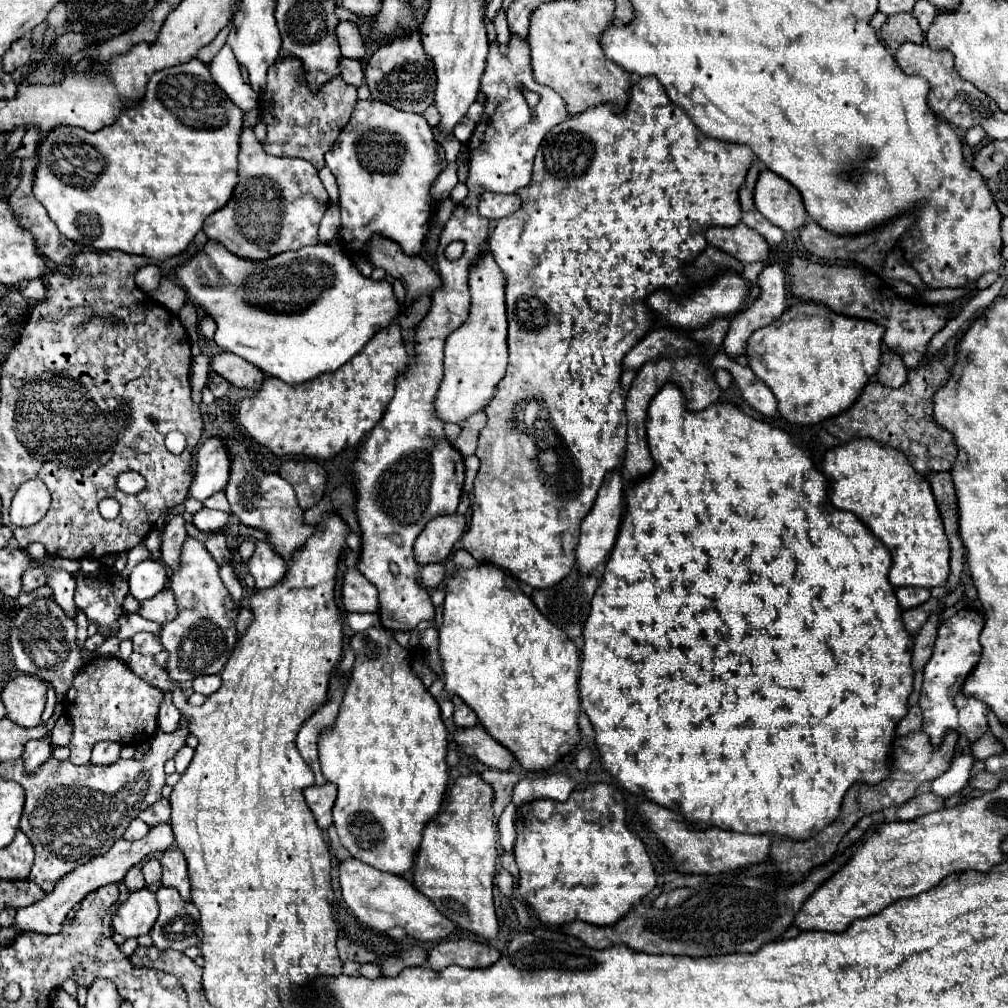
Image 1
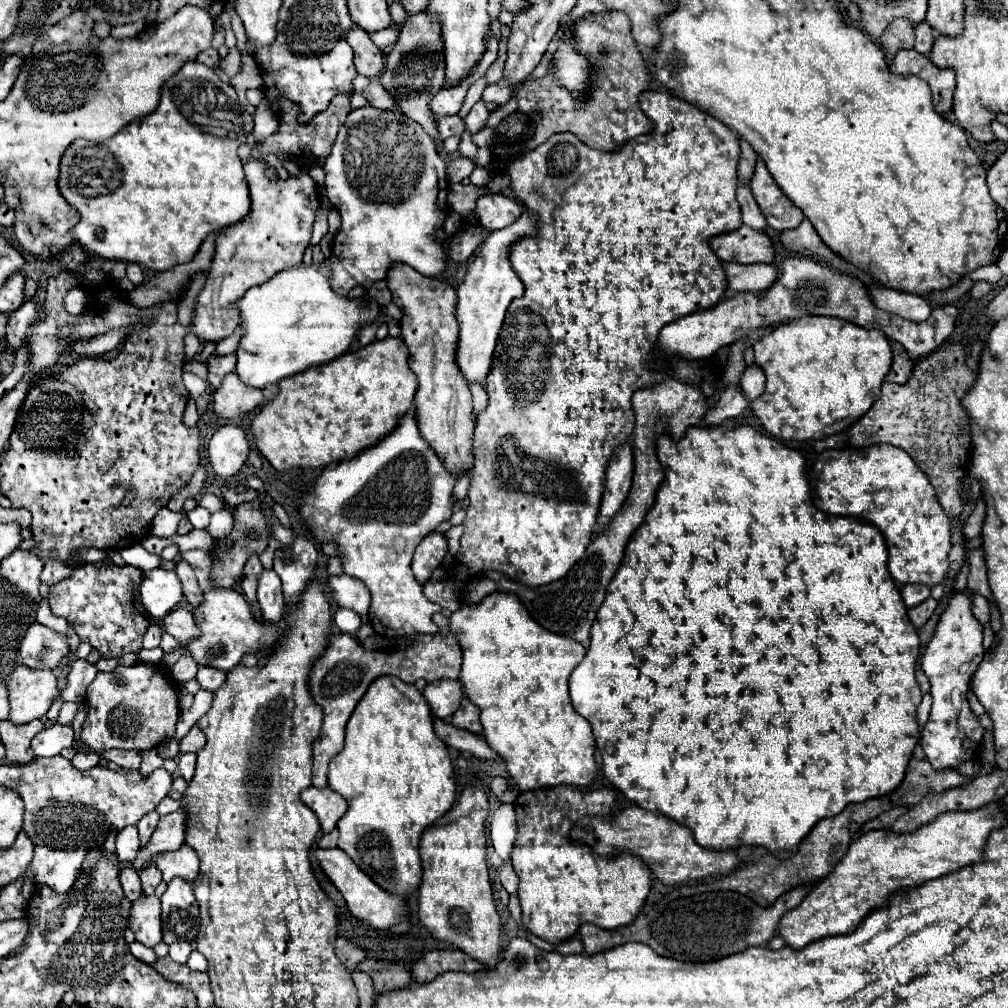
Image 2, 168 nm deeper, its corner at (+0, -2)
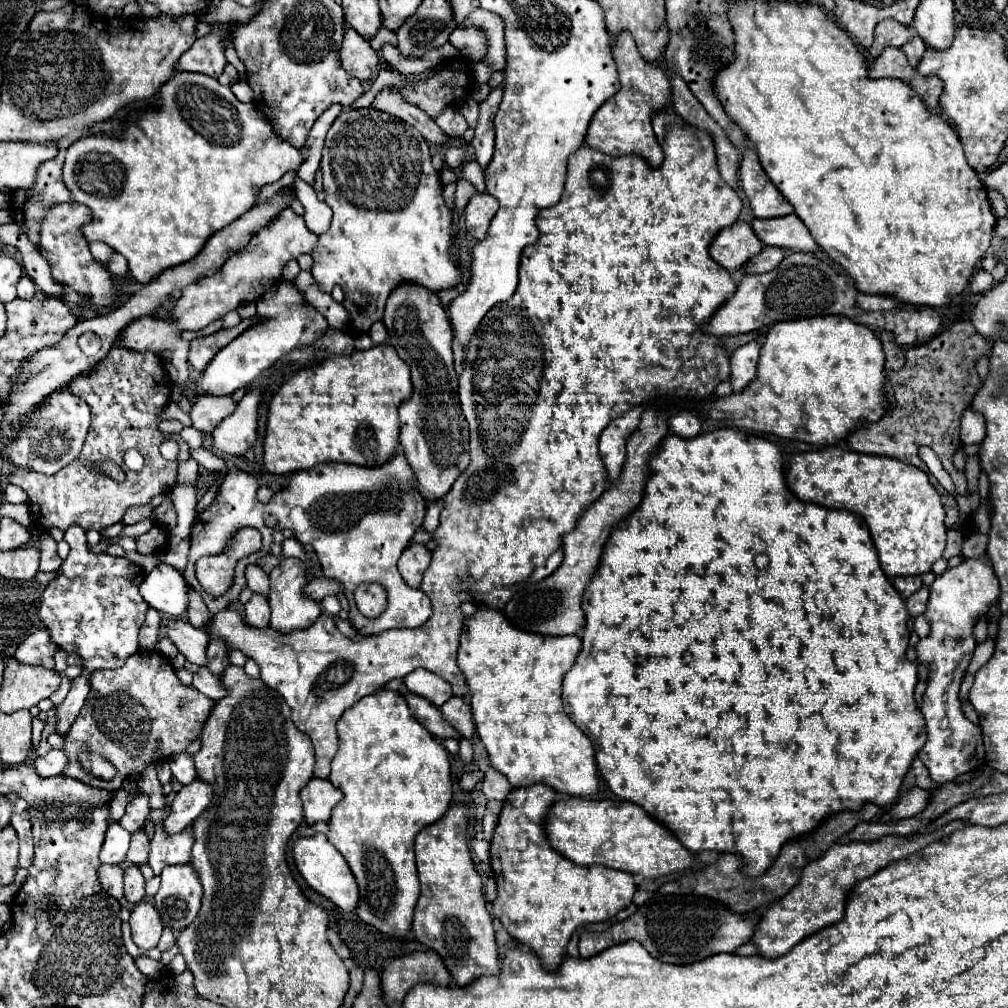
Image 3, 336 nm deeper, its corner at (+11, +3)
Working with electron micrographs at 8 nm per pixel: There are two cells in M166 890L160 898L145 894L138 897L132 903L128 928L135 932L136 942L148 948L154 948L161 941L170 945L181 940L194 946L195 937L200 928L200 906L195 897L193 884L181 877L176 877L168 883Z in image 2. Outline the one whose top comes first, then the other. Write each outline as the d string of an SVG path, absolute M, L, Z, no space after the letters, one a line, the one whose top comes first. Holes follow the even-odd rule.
M176 877L160 897L162 905L163 942L189 942L194 946L200 928L200 906L196 900L193 884Z
M142 894L135 902L129 917L129 926L135 932L136 942L154 948L163 940L162 905L155 895Z

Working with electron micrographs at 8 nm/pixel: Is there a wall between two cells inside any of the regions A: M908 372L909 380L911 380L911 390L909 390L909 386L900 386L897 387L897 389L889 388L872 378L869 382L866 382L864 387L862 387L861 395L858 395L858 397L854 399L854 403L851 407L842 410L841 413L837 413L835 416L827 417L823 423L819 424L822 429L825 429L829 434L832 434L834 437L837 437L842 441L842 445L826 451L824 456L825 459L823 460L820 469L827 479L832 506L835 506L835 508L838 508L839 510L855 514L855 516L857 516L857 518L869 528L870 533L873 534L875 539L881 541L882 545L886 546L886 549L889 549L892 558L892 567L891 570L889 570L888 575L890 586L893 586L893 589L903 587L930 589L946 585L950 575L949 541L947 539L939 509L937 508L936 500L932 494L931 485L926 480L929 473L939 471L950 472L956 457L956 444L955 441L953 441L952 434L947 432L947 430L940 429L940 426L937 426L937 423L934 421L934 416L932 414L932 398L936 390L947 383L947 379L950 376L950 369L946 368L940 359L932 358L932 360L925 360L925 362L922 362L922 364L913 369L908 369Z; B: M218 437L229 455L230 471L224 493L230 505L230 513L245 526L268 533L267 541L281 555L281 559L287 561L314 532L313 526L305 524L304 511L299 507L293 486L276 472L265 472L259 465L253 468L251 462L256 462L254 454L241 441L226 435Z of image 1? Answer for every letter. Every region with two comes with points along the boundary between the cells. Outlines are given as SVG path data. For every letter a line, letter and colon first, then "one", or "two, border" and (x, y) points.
A: two, border (842, 443), (852, 437), (872, 437), (900, 451), (909, 463), (925, 477)
B: one

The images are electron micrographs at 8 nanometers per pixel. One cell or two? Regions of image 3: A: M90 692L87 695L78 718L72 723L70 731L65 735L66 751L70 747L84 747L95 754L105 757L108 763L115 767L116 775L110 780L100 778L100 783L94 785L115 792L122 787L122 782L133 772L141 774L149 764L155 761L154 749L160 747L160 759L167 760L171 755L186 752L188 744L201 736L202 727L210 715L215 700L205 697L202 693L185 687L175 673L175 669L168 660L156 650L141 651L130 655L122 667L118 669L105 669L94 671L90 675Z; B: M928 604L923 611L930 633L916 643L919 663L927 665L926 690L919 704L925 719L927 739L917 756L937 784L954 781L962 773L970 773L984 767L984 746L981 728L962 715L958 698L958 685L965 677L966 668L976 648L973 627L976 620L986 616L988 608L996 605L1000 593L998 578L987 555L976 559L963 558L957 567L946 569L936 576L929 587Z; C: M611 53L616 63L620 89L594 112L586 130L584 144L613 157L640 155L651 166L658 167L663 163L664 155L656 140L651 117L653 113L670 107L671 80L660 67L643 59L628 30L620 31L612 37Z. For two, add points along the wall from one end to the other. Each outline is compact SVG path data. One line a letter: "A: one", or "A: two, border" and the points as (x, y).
A: one
B: one
C: one

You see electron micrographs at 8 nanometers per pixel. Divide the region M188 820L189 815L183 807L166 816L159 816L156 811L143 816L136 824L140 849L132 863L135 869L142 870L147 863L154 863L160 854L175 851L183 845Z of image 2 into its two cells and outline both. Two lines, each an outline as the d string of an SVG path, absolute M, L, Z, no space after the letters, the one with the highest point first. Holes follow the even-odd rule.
M180 808L176 812L166 816L160 816L159 823L150 842L145 848L139 849L132 865L140 871L147 863L154 863L157 856L164 852L177 850L183 843L187 834L189 815L185 809Z
M152 811L148 815L143 816L139 822L137 822L138 837L140 842L140 849L145 848L147 843L151 840L151 835L157 829L160 816L158 812Z

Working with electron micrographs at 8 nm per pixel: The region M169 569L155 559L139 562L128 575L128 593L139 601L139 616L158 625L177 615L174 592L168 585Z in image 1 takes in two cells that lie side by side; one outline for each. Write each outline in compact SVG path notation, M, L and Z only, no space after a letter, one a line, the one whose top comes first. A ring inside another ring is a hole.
M155 559L139 562L128 575L128 593L138 601L153 598L153 595L169 586L168 575L169 569L166 565L162 566Z
M170 586L153 595L153 598L146 598L138 604L139 616L158 623L159 626L164 622L170 622L177 615L174 592Z

